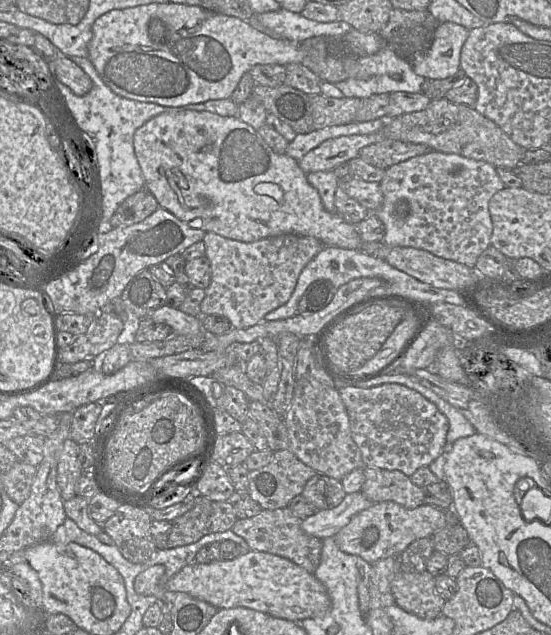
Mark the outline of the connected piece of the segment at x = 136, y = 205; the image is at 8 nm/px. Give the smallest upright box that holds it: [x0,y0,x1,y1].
[112,189,158,228]

